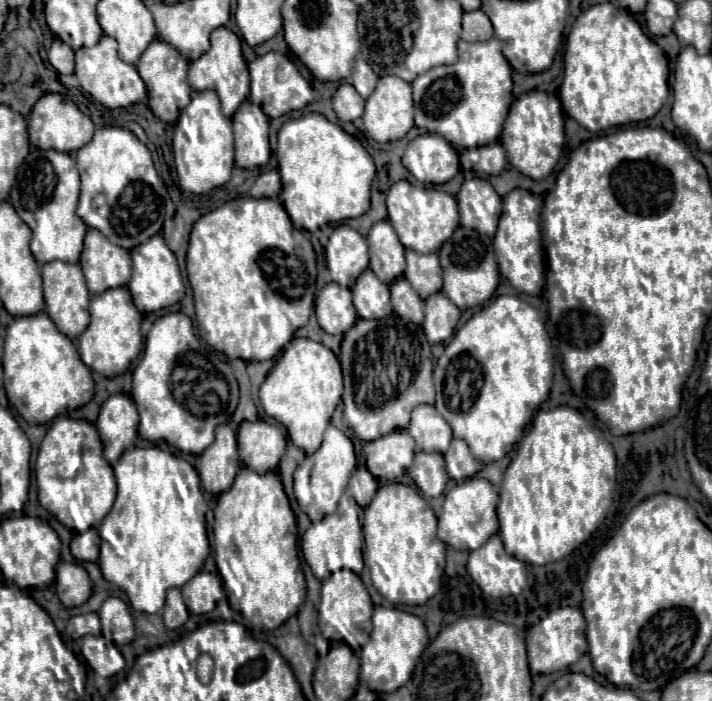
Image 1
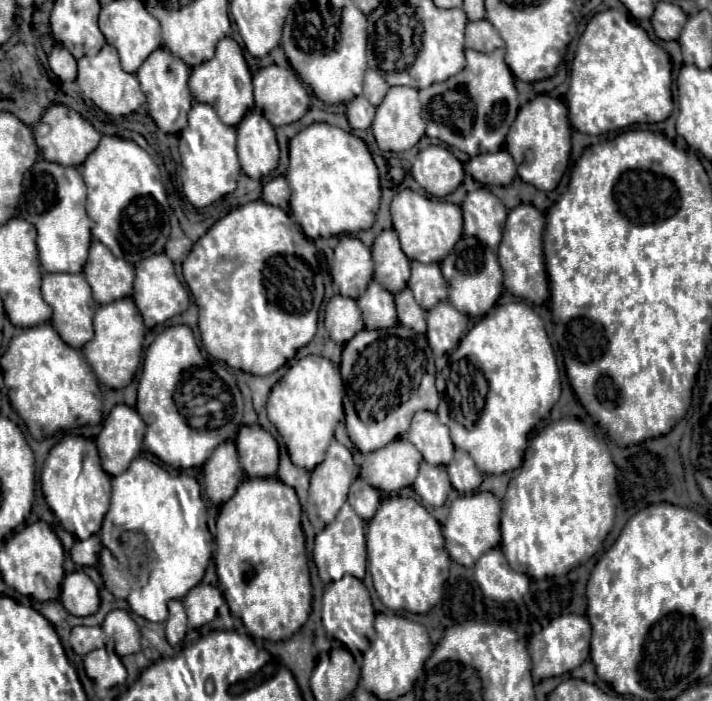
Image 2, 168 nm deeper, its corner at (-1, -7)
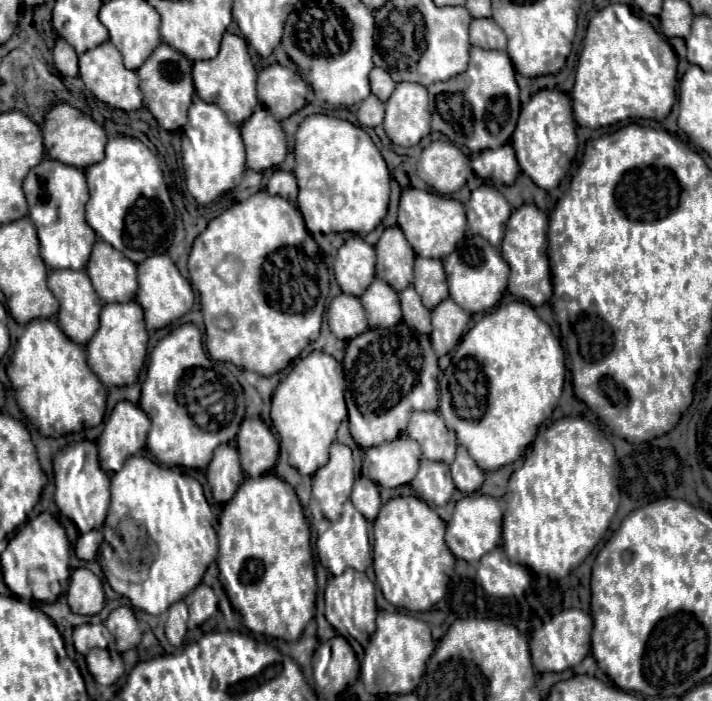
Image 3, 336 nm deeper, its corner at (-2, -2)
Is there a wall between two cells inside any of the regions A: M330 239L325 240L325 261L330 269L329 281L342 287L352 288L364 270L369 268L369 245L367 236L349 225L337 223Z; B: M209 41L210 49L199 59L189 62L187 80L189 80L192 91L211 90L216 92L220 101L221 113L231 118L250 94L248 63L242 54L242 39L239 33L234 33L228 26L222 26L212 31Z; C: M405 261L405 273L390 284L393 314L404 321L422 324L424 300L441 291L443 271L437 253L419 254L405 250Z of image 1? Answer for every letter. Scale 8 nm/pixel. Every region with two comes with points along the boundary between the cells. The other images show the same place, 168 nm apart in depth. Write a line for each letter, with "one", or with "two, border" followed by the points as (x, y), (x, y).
A: one
B: one
C: two, border (402, 276), (412, 288), (423, 300)

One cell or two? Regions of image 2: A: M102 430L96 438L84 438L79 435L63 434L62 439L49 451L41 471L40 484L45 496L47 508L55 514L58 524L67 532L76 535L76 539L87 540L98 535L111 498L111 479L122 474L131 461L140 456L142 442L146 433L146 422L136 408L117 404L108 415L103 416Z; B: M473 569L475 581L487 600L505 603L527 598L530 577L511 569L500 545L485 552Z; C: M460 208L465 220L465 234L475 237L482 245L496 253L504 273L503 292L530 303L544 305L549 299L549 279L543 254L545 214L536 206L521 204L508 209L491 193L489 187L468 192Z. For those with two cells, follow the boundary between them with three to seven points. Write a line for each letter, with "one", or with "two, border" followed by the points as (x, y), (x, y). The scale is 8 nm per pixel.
A: two, border (94, 439), (101, 466), (111, 477)
B: one
C: two, border (509, 210), (503, 224), (501, 239), (495, 252)

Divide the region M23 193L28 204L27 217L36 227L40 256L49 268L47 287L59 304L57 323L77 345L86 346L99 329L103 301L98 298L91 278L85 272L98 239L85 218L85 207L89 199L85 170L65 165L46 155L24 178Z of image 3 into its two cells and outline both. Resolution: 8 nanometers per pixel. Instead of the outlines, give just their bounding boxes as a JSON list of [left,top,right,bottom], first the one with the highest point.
[[23,156,97,270],[47,270,103,346]]

